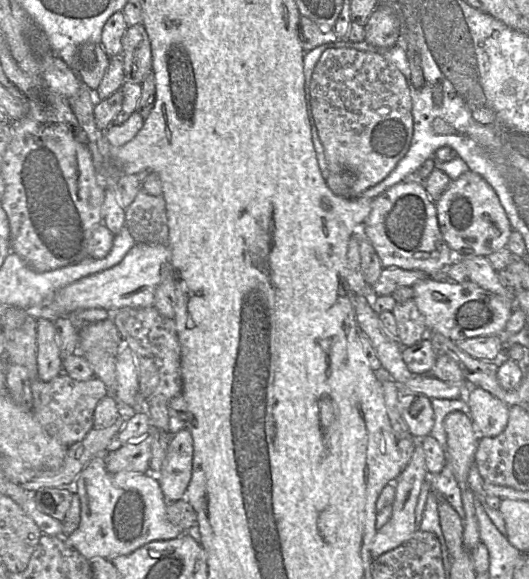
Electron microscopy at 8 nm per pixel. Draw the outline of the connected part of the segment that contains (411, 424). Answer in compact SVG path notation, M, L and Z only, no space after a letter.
M401 392L398 407L414 439L429 435L434 425L434 411L428 397L416 392Z

